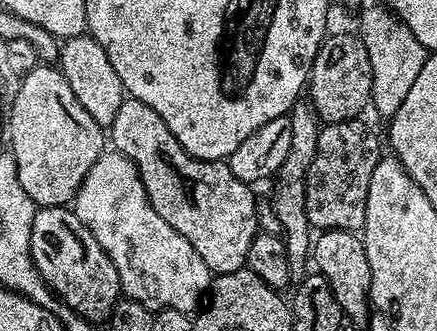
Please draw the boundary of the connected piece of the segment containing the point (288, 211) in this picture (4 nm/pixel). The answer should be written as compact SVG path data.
M307 100L296 102L289 117L293 128L293 136L289 139L289 156L285 156L285 164L281 164L279 173L274 175L275 191L269 195L269 201L273 212L277 212L277 220L281 220L281 237L285 244L292 279L298 280L304 277L308 269L306 266L309 266L309 259L313 254L313 227L305 212L305 188L309 164L313 162L313 156L317 153L317 136L321 129L321 121Z

